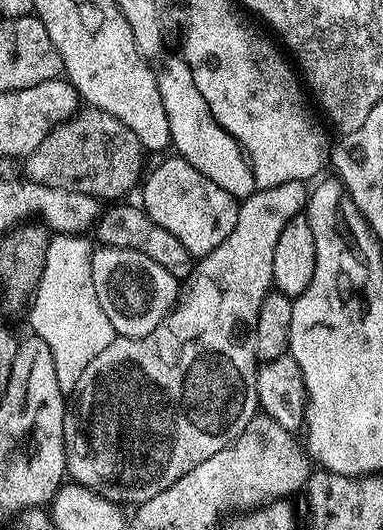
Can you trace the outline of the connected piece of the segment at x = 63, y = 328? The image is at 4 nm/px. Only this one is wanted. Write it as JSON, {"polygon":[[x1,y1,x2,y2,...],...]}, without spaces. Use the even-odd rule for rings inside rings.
{"polygon":[[55,234,47,245,47,255,39,283,28,303,29,330,40,336,52,349,52,361,56,364,56,381,60,381,63,393,74,393,84,369,103,349,108,349,115,339,114,323,108,321,100,301,96,301,96,289,92,289,90,258,95,244,85,234]]}

